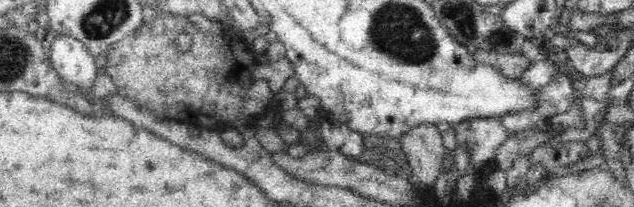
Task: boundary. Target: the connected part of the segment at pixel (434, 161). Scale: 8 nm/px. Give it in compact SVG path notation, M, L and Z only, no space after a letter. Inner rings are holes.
M419 122L401 135L400 143L409 156L415 180L433 185L437 179L445 154L443 135L431 122Z

